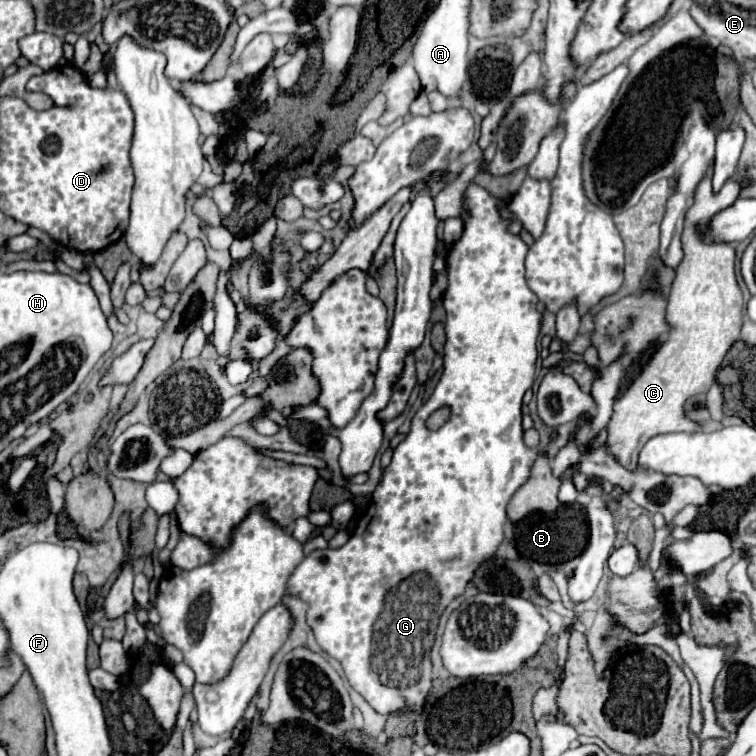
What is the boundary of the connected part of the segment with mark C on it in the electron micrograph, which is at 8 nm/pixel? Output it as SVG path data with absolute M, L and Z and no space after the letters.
M712 168L708 170L706 178L698 184L694 194L694 204L686 214L686 228L682 234L682 246L684 246L684 260L676 268L676 278L672 282L672 290L668 296L668 338L660 344L660 348L652 354L652 358L642 366L640 374L634 378L634 382L628 386L628 390L614 402L614 414L608 424L608 446L610 452L630 470L636 470L638 452L646 444L648 438L664 432L696 432L698 426L692 424L684 416L684 402L692 394L706 392L714 384L714 374L722 366L724 354L728 348L740 338L740 326L742 326L742 292L738 288L736 276L734 276L734 248L728 244L704 244L698 238L698 230L708 224L708 220L720 212L722 208L730 206L740 192L740 182L736 178L730 178L718 194L712 192Z

